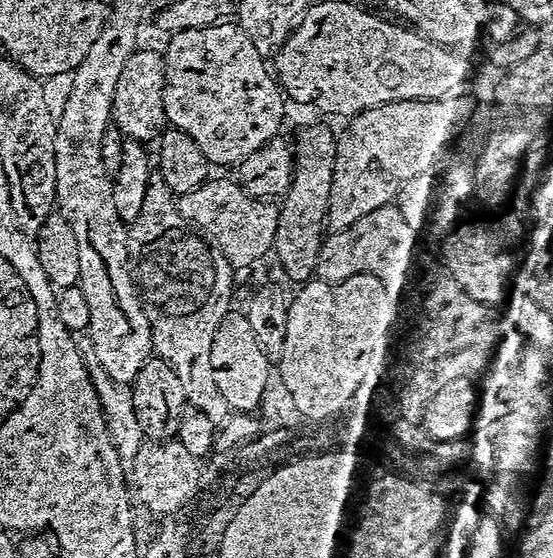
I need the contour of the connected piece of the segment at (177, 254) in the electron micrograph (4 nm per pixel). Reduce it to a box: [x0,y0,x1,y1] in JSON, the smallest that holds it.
[127,172,235,428]

